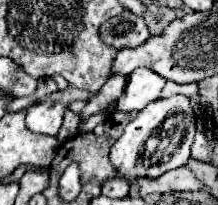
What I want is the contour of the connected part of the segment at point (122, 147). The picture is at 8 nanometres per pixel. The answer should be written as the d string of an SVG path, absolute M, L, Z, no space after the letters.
M174 95L168 99L156 99L148 103L134 121L130 121L122 137L110 149L110 163L122 173L122 177L160 177L170 169L178 169L188 163L196 127L184 125L192 113L192 103L186 95Z

